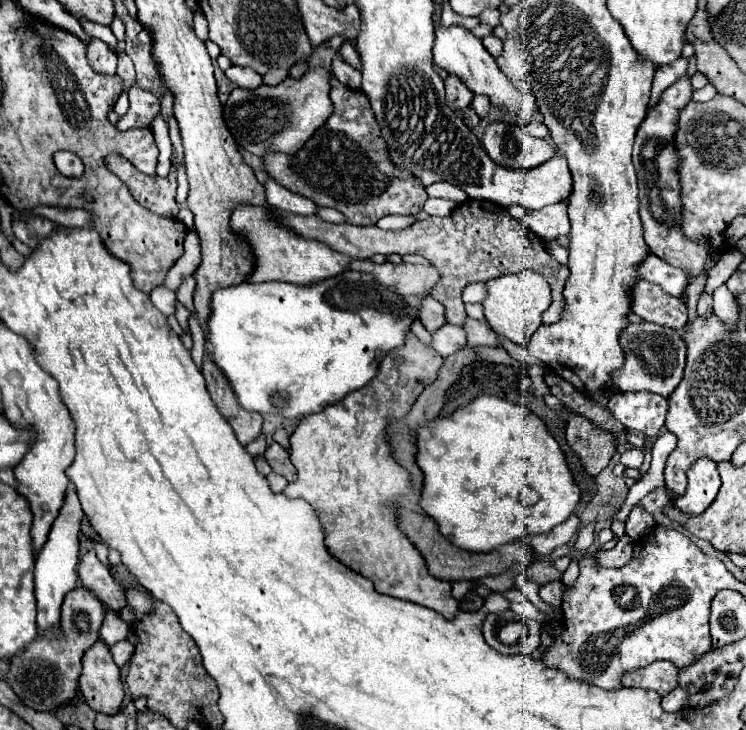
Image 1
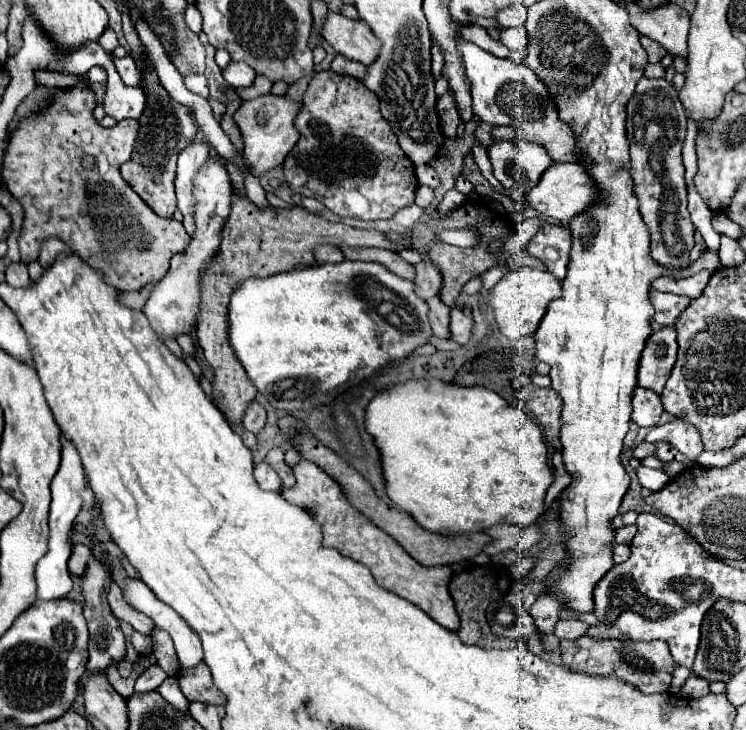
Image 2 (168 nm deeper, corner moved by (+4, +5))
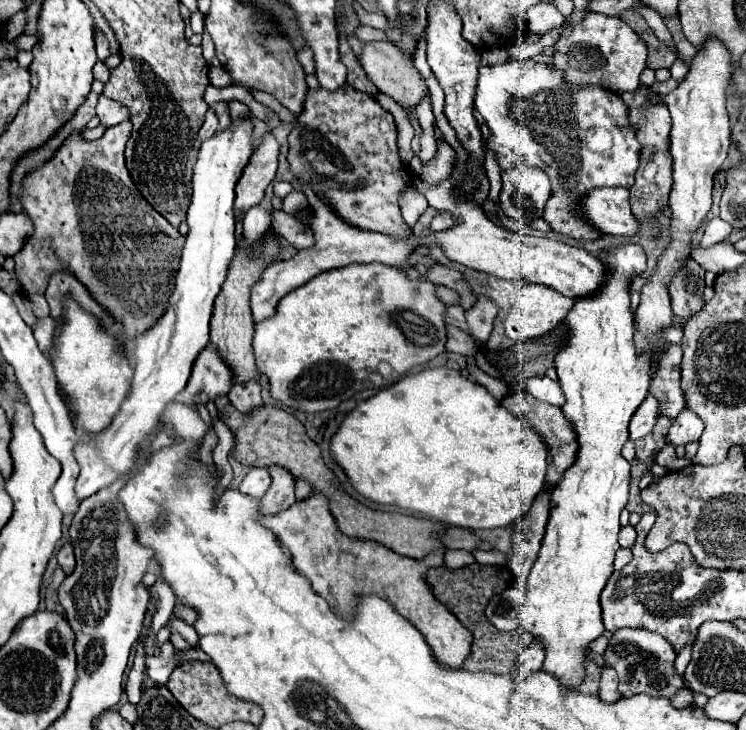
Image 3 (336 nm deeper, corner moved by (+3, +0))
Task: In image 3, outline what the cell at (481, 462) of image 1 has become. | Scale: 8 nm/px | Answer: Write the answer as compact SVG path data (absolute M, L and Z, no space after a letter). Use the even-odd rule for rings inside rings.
M427 368L421 370L417 374L409 374L405 378L401 378L397 384L379 390L375 396L359 402L341 422L341 426L337 428L337 432L331 438L331 458L337 466L343 468L343 472L347 474L349 482L353 484L353 488L379 504L395 504L403 510L411 510L411 512L419 512L425 516L431 516L435 520L447 522L451 526L461 526L461 528L501 528L501 526L513 526L517 518L525 516L527 510L531 508L535 496L543 490L545 486L545 470L547 470L547 446L541 440L541 436L521 418L517 418L513 412L509 412L507 408L503 408L487 390L485 386L467 380L465 376L461 376L457 370L451 368Z

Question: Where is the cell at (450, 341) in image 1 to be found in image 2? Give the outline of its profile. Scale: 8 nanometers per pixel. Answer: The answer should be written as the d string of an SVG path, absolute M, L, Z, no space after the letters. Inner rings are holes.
M454 307L450 313L450 339L464 345L470 339L470 333L472 333L472 319Z

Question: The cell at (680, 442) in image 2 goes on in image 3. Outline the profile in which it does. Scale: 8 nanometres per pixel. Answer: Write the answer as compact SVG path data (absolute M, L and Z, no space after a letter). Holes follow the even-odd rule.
M683 408L679 416L673 420L665 442L673 446L685 446L689 442L699 440L701 432L703 432L703 420L693 410Z

